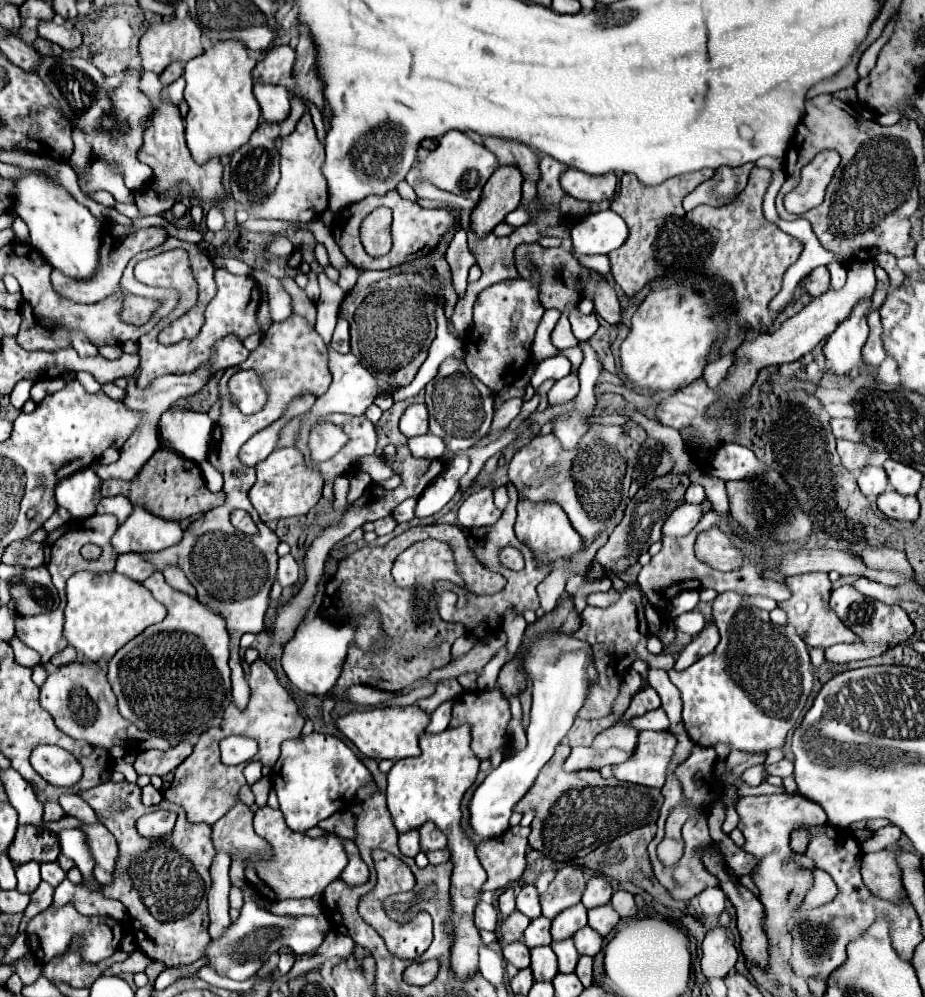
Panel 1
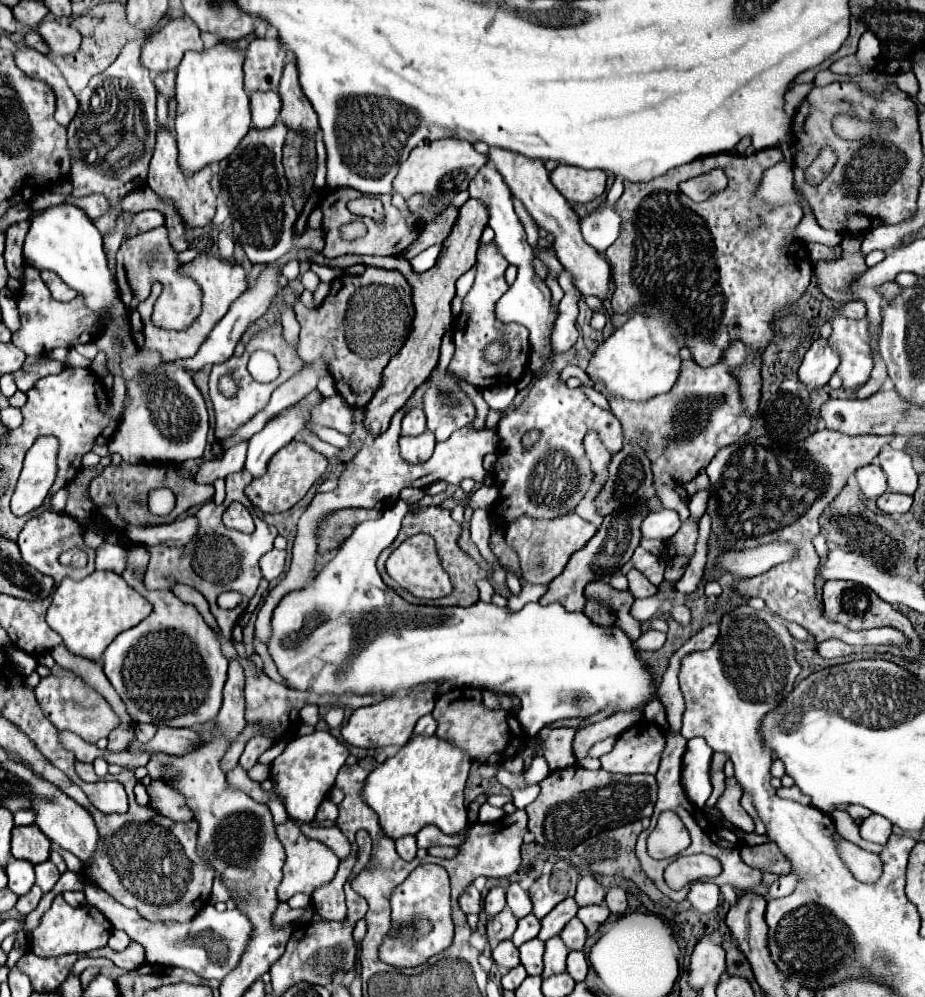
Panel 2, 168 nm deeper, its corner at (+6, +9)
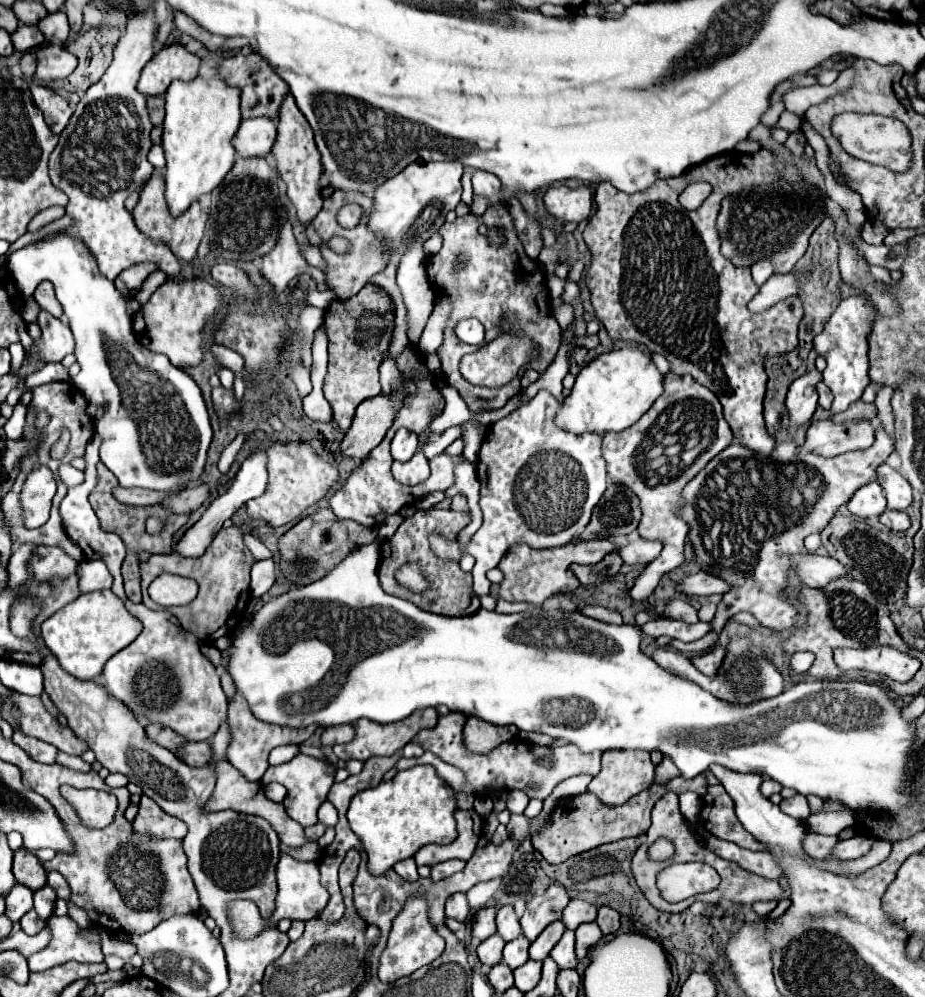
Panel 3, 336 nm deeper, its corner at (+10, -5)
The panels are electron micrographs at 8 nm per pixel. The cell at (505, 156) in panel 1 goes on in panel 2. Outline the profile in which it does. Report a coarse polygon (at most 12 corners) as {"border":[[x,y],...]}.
{"border":[[490,147],[490,161],[554,235],[582,295],[604,301],[610,265],[584,243],[578,215],[544,163]]}

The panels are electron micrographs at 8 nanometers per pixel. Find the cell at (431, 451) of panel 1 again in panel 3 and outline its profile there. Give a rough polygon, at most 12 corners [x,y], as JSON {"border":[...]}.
{"border":[[418,451],[410,461],[394,461],[394,479],[402,485],[430,477],[428,459]]}

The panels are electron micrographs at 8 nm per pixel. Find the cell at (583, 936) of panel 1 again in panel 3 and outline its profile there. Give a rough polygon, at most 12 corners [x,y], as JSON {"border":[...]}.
{"border":[[564,931],[550,957],[560,969],[574,969],[574,931]]}

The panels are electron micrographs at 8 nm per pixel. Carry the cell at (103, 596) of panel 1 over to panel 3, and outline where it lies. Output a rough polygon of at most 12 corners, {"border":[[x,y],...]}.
{"border":[[110,589],[40,625],[60,667],[88,681],[140,635]]}

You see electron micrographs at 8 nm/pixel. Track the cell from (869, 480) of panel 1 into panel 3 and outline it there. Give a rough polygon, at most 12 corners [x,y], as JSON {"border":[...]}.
{"border":[[868,483],[848,501],[848,511],[860,519],[886,511],[880,483]]}

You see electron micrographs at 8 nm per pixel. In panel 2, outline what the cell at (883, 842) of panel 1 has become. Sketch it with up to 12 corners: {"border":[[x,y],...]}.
{"border":[[870,815],[860,825],[860,837],[886,845],[892,823]]}

